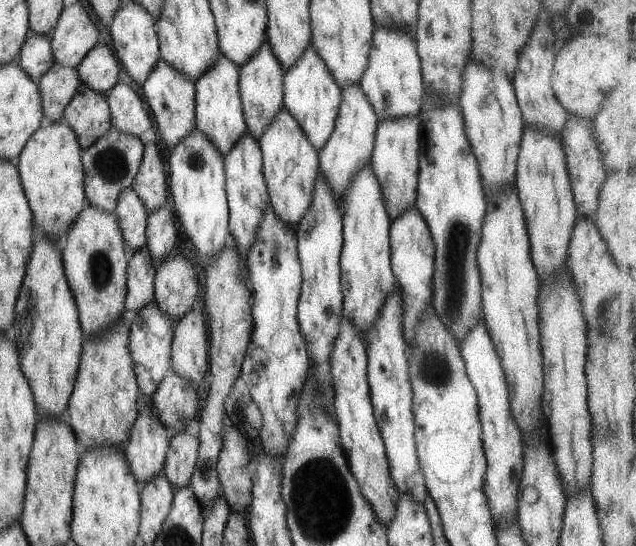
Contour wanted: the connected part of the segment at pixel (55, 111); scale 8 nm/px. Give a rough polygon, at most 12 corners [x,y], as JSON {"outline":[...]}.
{"outline":[[54,62],[37,83],[44,123],[62,122],[78,88],[75,69]]}

